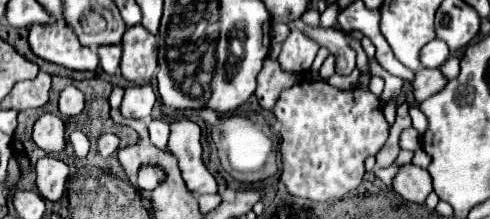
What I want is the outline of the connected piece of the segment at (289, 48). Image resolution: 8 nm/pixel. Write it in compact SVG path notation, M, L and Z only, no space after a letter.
M292 29L292 33L288 35L288 39L282 45L278 61L280 61L282 69L286 69L290 73L304 73L312 67L318 49L320 49L318 43L314 43L312 39L302 35L298 29Z

